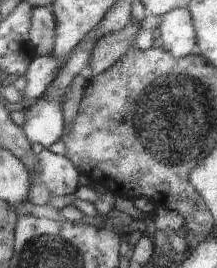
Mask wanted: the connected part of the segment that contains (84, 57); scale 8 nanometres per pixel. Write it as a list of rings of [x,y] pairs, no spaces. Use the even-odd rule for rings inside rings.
[[[89,39],[88,41],[82,40],[82,44],[78,45],[74,50],[74,54],[63,64],[61,71],[57,74],[56,78],[49,84],[44,94],[32,103],[25,113],[25,123],[23,125],[24,134],[27,139],[34,144],[42,144],[45,149],[54,142],[60,140],[64,132],[64,121],[62,115],[63,97],[65,92],[71,85],[72,79],[76,74],[85,73],[89,68],[91,54],[93,53],[93,46],[96,39]]]

